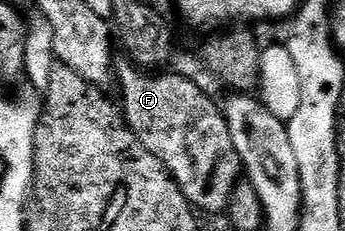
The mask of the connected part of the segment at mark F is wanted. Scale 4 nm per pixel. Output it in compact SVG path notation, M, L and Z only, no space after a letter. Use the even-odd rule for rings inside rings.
M118 58L115 63L115 79L118 84L121 82L119 110L139 141L143 141L145 148L165 164L166 171L173 176L190 207L198 212L206 211L209 215L217 215L220 211L221 214L228 212L231 193L242 178L243 168L222 108L219 103L217 107L216 101L187 76L161 74L165 73L150 73L128 58Z

